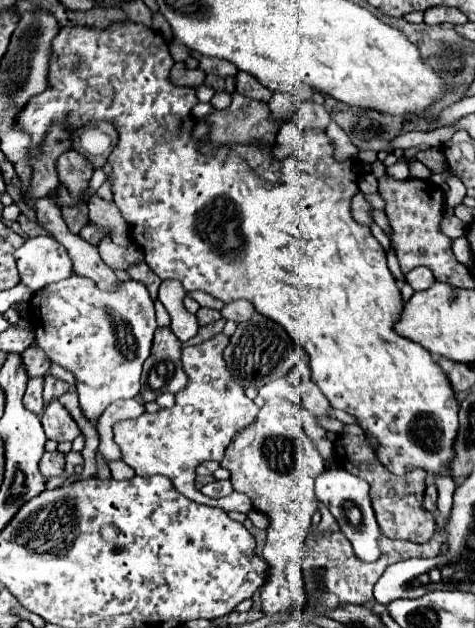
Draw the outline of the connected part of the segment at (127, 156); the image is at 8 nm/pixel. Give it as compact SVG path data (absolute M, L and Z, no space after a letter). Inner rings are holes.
M129 21L129 23L121 23L121 25L111 25L109 29L63 27L61 33L53 41L49 87L47 87L47 91L31 97L27 107L19 113L17 129L29 133L33 143L39 145L43 141L45 131L57 121L61 121L73 129L79 129L79 127L87 125L89 121L97 121L97 119L111 121L119 133L119 145L109 155L109 161L113 165L113 171L111 171L111 175L113 175L113 201L121 209L123 219L131 225L131 239L145 251L145 261L151 267L151 271L155 275L159 275L161 279L181 281L185 291L197 291L199 289L199 291L213 295L215 299L221 299L223 303L247 299L253 303L257 313L271 317L273 321L279 321L279 325L283 325L291 333L291 337L299 343L299 346L307 351L313 383L321 389L321 393L327 397L331 407L343 409L357 419L357 425L363 429L367 441L375 449L377 459L393 475L405 475L411 469L423 469L431 475L451 475L449 463L451 463L453 453L455 453L453 443L455 443L457 429L459 429L459 419L457 419L459 401L455 397L455 391L451 387L447 373L433 361L431 353L427 349L423 349L419 343L409 341L409 339L395 333L395 323L401 319L401 311L403 311L403 299L401 299L399 287L397 287L391 271L387 269L385 251L379 245L379 241L371 235L367 225L359 225L351 217L351 199L359 191L357 189L357 179L359 179L357 163L337 163L333 159L333 145L325 133L311 133L303 145L303 149L293 153L291 157L287 157L283 161L275 161L271 157L271 147L259 147L259 145L255 145L255 147L233 145L231 149L221 147L213 153L213 157L201 155L201 151L199 151L201 141L195 141L191 137L191 131L195 127L195 117L191 113L193 105L197 103L195 89L171 85L171 81L169 81L171 67L173 67L173 59L169 55L167 41L163 37L159 37L153 29L147 29L145 25ZM247 161L261 161L261 165L267 161L267 173L257 175Z

